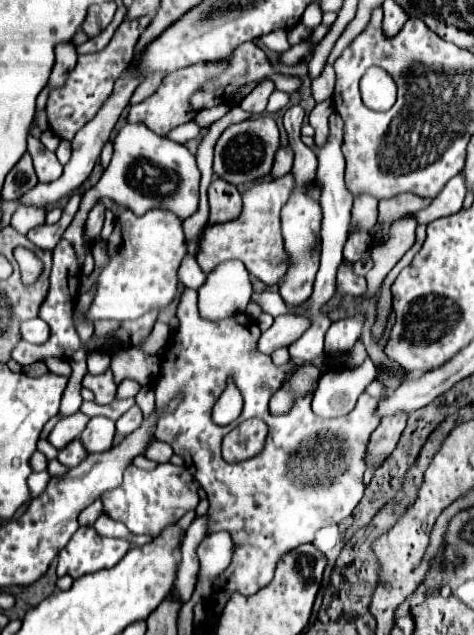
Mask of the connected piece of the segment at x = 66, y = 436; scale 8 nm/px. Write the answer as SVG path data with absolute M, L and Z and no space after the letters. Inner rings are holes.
M75 413L71 417L65 417L63 421L57 423L57 429L53 429L53 433L49 435L49 441L57 449L63 449L67 443L71 443L73 439L77 439L83 433L87 423L89 423L89 417L83 413Z

